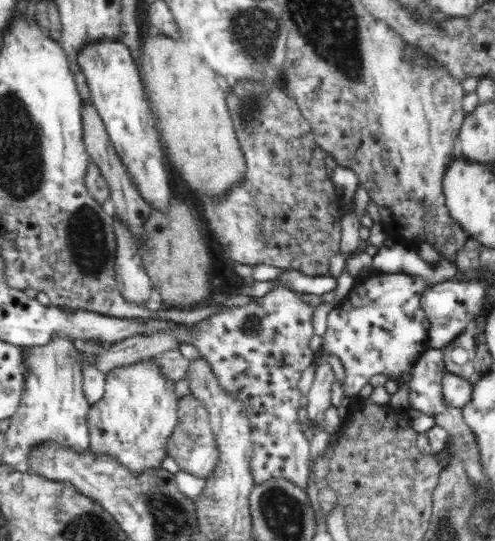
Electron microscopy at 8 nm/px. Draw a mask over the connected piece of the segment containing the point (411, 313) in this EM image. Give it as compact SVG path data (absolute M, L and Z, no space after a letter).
M379 273L377 276L366 277L356 282L349 296L341 302L328 315L328 328L322 336L321 348L324 348L322 361L328 356L337 356L345 371L345 380L342 388L345 396L352 398L357 396L371 376L385 374L398 383L398 391L391 395L389 406L397 410L408 410L411 408L409 400L409 387L413 366L419 356L427 350L428 331L423 326L426 315L421 307L421 296L429 288L428 282L420 276L412 276L408 273Z

